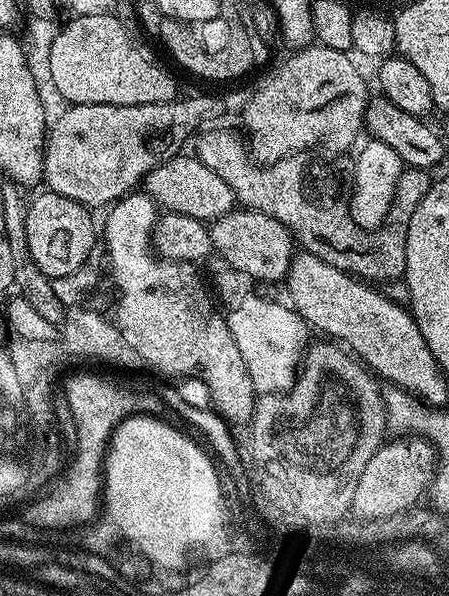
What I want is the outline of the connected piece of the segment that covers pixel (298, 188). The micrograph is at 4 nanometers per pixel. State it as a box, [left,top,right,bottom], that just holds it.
[196,128,432,284]

